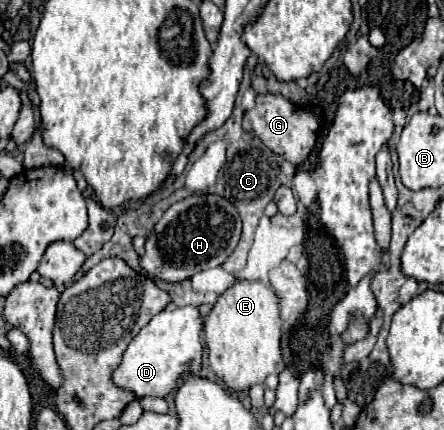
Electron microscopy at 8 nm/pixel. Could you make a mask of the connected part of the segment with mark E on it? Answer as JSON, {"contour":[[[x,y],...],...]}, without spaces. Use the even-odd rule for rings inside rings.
{"contour":[[[256,280],[234,284],[220,294],[214,310],[206,316],[204,340],[212,370],[232,392],[244,392],[254,384],[264,384],[268,374],[280,374],[286,366],[280,352],[280,330],[280,300],[272,286]]]}

